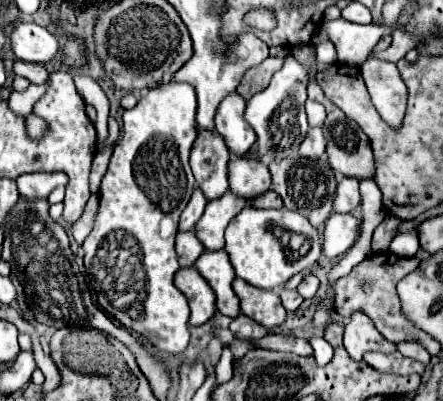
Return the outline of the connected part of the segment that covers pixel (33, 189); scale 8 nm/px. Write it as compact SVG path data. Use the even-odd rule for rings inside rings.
M32 172L32 174L22 174L16 182L22 196L46 198L56 186L66 186L68 176L64 172Z

